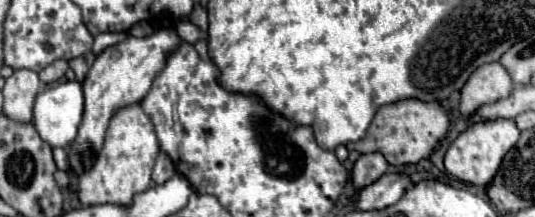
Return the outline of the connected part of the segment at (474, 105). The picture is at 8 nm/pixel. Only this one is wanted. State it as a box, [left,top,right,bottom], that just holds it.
[460,63,512,117]

